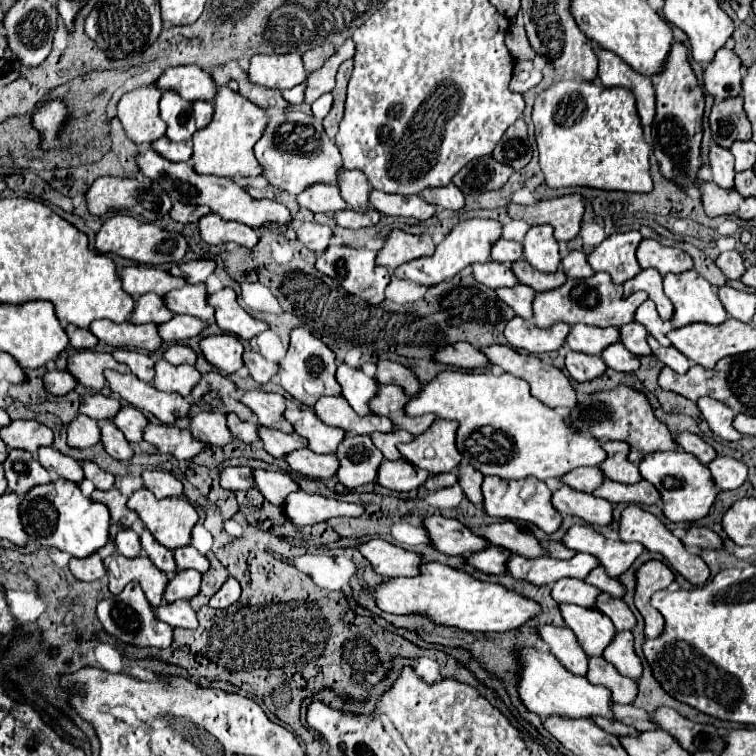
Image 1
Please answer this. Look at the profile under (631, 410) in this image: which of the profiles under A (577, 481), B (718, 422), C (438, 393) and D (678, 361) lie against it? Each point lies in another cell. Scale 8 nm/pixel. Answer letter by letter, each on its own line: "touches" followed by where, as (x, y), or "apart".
A: apart
B: apart
C: touches (582, 430)
D: apart

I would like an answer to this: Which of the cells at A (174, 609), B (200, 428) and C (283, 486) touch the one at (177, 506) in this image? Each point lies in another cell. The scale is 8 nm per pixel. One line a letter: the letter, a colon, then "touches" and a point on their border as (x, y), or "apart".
A: apart
B: apart
C: apart

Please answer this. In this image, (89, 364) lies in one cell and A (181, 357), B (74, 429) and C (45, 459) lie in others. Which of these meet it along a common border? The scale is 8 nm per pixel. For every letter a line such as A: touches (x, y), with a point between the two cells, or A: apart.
A: apart
B: apart
C: apart

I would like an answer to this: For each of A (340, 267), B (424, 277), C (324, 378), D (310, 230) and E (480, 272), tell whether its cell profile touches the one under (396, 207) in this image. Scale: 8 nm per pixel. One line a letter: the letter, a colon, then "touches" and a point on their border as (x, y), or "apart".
A: apart
B: apart
C: apart
D: apart
E: apart

